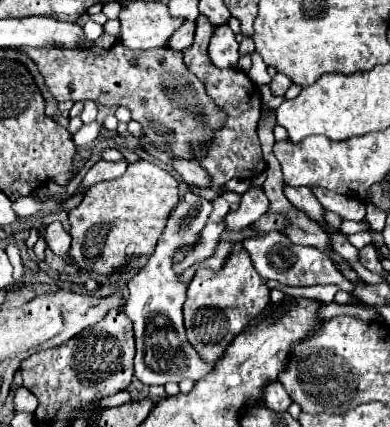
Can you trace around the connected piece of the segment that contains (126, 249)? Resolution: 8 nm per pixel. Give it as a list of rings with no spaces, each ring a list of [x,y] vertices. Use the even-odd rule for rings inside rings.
[[[146,159],[128,163],[126,173],[118,179],[92,185],[84,193],[84,201],[68,211],[72,235],[70,255],[76,267],[108,275],[132,255],[150,255],[176,203],[178,181],[174,175]]]

